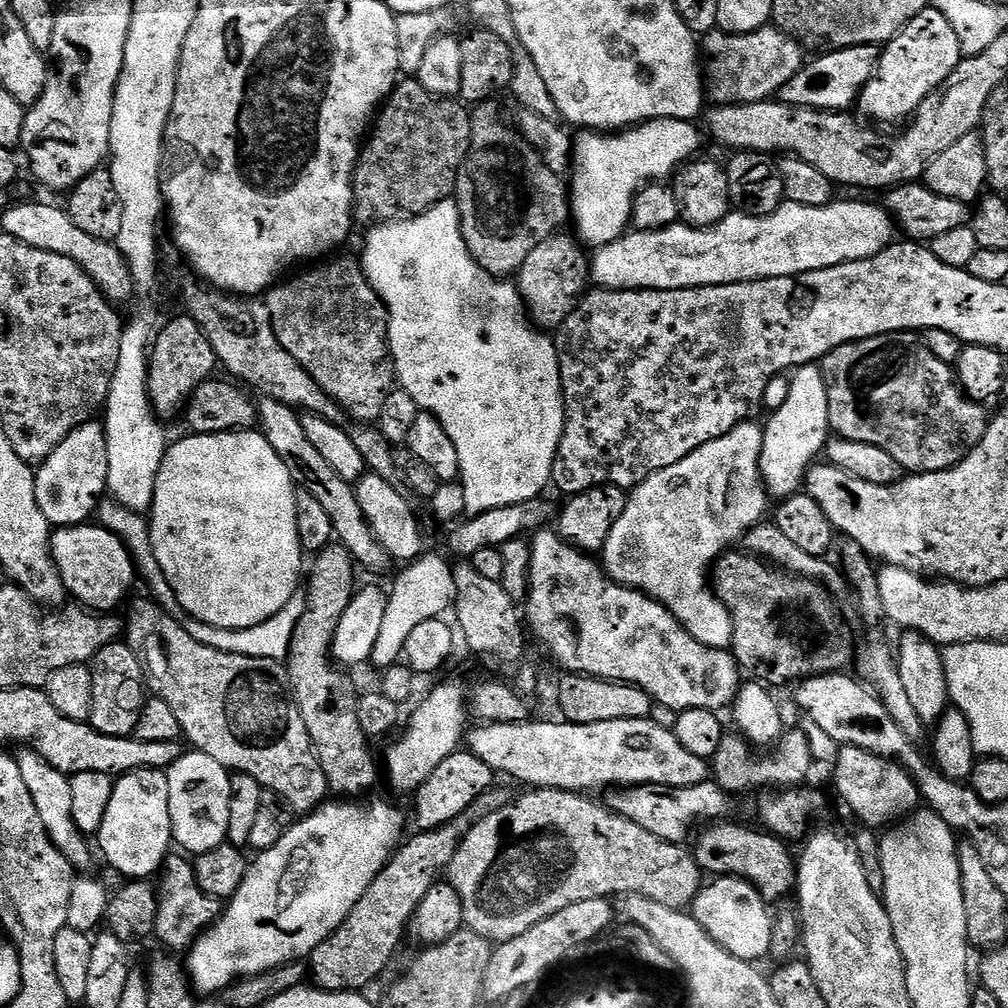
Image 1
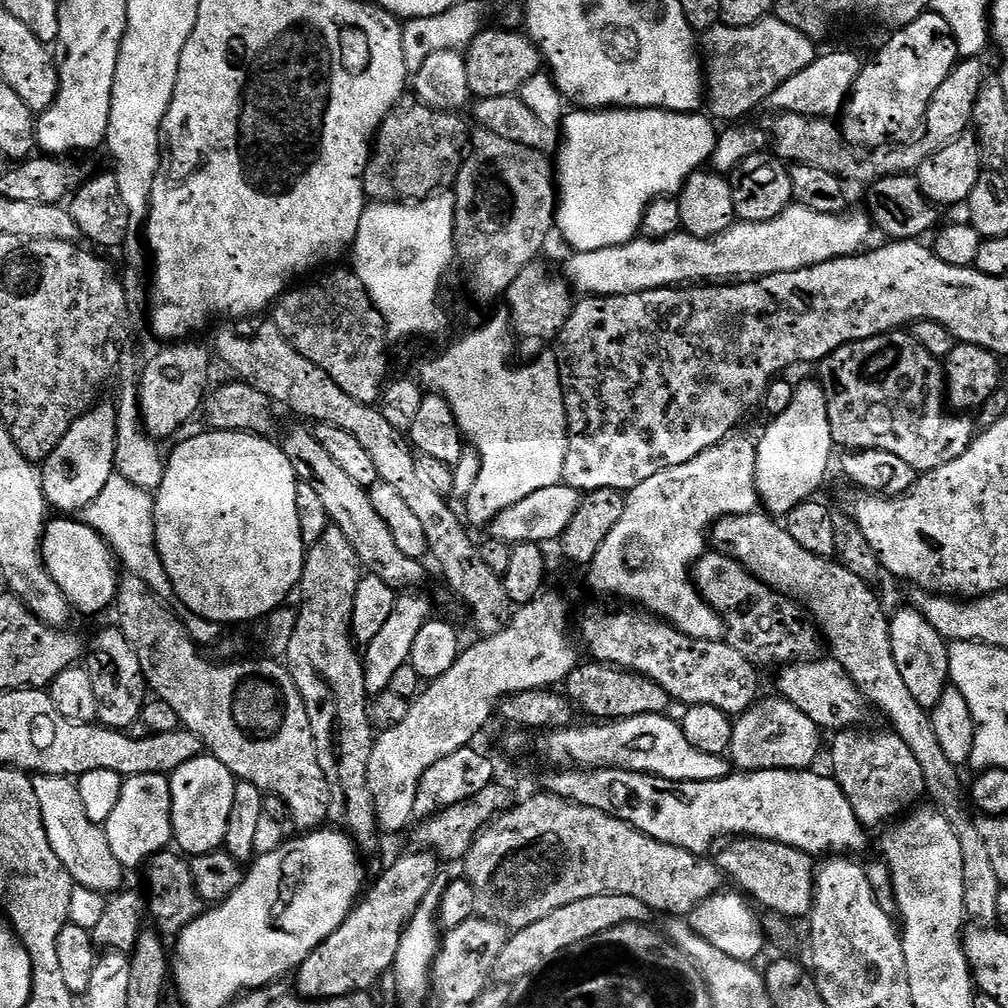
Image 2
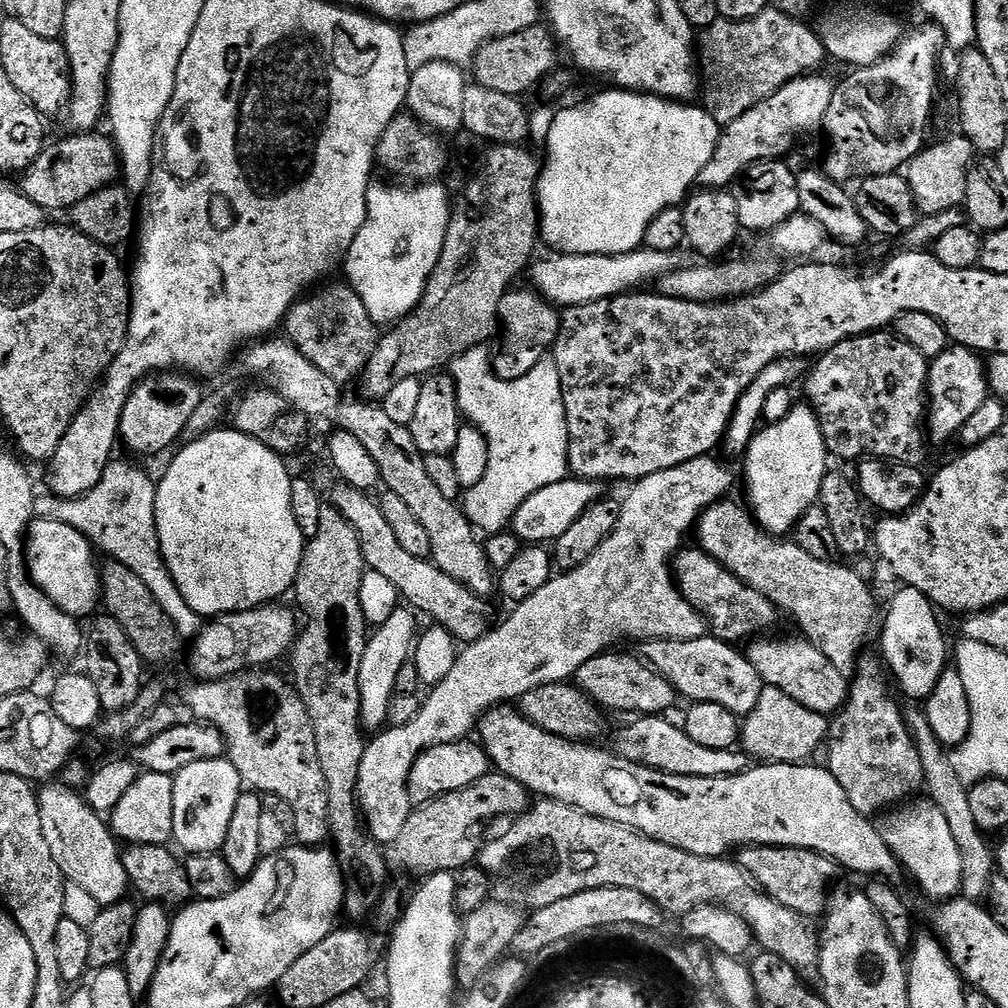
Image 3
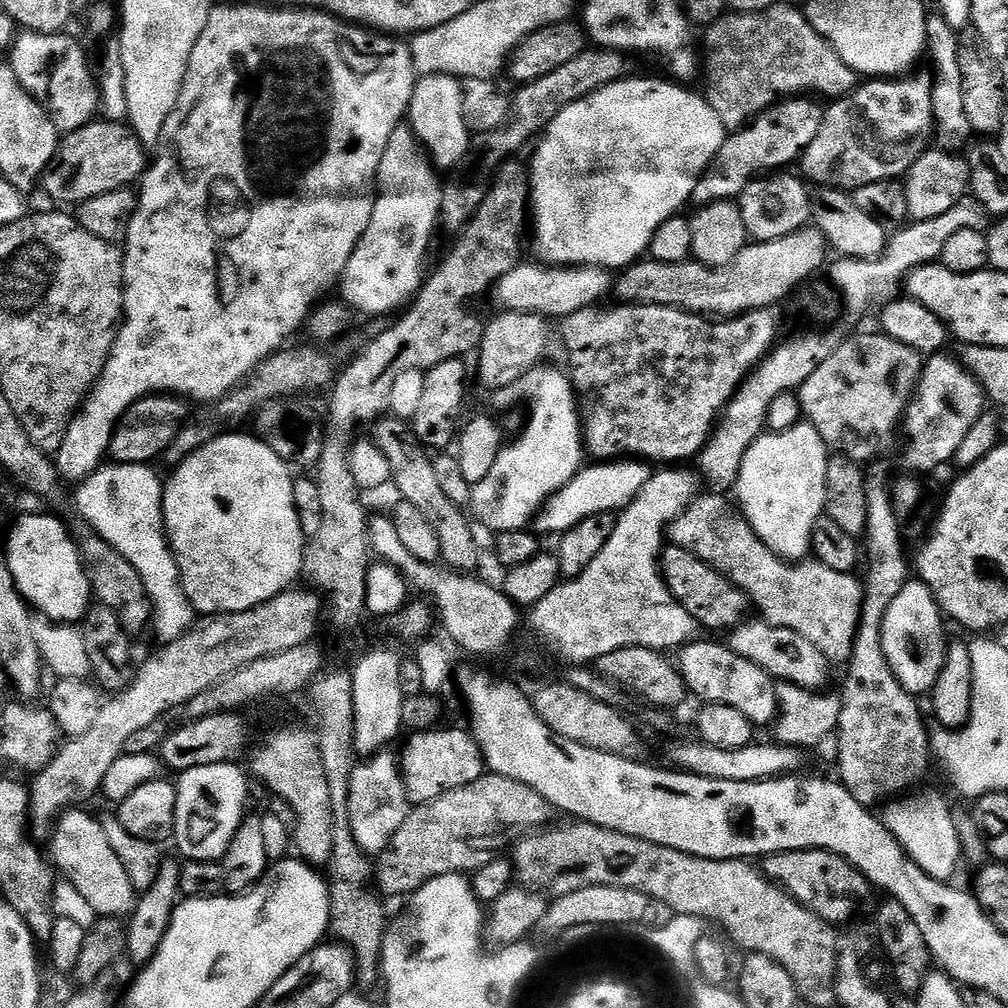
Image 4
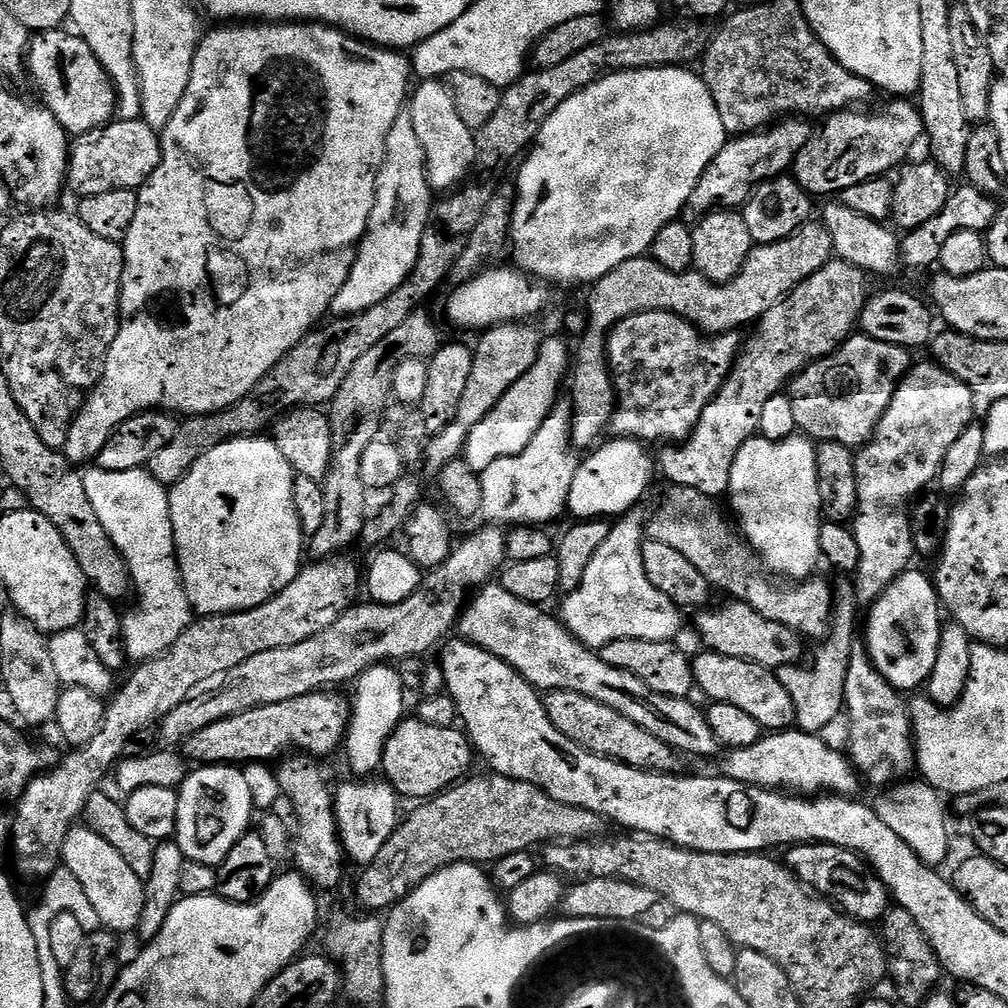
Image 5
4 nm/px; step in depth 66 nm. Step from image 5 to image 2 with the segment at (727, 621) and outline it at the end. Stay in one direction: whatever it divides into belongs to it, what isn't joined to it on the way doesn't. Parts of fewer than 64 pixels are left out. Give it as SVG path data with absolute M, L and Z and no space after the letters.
M831 658L801 660L783 665L779 672L780 677L776 680L775 691L783 699L798 706L798 710L802 710L802 714L806 714L806 718L813 720L820 729L843 730L865 723L863 720L868 716L870 705L860 693L860 687L850 678L850 674L846 674L846 670L837 660Z

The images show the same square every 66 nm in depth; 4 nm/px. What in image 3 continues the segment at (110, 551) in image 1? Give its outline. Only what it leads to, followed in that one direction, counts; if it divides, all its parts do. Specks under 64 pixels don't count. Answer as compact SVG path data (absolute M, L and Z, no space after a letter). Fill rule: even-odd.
M33 519L26 537L26 559L28 572L33 583L39 586L66 614L77 618L91 617L101 607L102 587L100 584L101 565L96 564L97 553L74 526L66 522L50 522ZM93 552L93 553L92 553ZM93 611L93 612L92 612ZM92 612L92 613L91 613Z

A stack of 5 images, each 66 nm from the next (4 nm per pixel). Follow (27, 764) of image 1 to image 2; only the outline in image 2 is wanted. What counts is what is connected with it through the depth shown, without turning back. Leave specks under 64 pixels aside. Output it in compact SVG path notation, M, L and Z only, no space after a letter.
M36 776L32 789L42 810L42 822L51 849L71 875L73 883L107 896L118 892L123 887L125 869L114 858L103 827L87 817L77 785L67 776Z

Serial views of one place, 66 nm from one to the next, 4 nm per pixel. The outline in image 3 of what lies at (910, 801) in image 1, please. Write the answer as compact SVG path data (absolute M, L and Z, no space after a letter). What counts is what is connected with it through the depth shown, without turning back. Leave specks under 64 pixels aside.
M868 658L860 662L848 686L848 700L843 709L831 717L826 741L828 771L834 774L834 778L838 778L838 786L846 790L850 806L854 806L858 814L869 818L879 817L893 806L903 805L909 798L916 796L916 791L919 793L924 787L922 761L918 758L918 746L914 746L914 738L908 729L905 709L900 709L899 702L892 697L892 692L888 689L889 677L885 669L877 664Z

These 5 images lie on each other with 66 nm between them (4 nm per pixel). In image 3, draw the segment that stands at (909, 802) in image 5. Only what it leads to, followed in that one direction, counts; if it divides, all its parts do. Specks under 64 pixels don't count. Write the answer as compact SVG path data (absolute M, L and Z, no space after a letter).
M922 798L907 803L902 807L893 809L878 820L878 827L886 846L896 855L896 860L900 863L901 869L912 875L912 880L932 899L932 902L947 902L960 891L962 882L962 857L958 854L958 845L954 843L954 837L950 834L950 825L946 823L946 818L942 815L942 810L932 801Z

